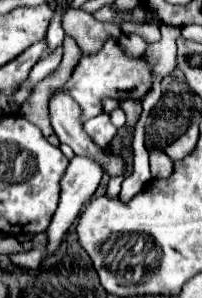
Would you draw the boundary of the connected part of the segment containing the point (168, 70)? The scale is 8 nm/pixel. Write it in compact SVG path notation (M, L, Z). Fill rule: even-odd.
M160 26L162 38L156 44L150 44L144 52L144 58L152 66L152 74L156 78L166 78L176 70L176 38L180 36L180 30L174 26Z

